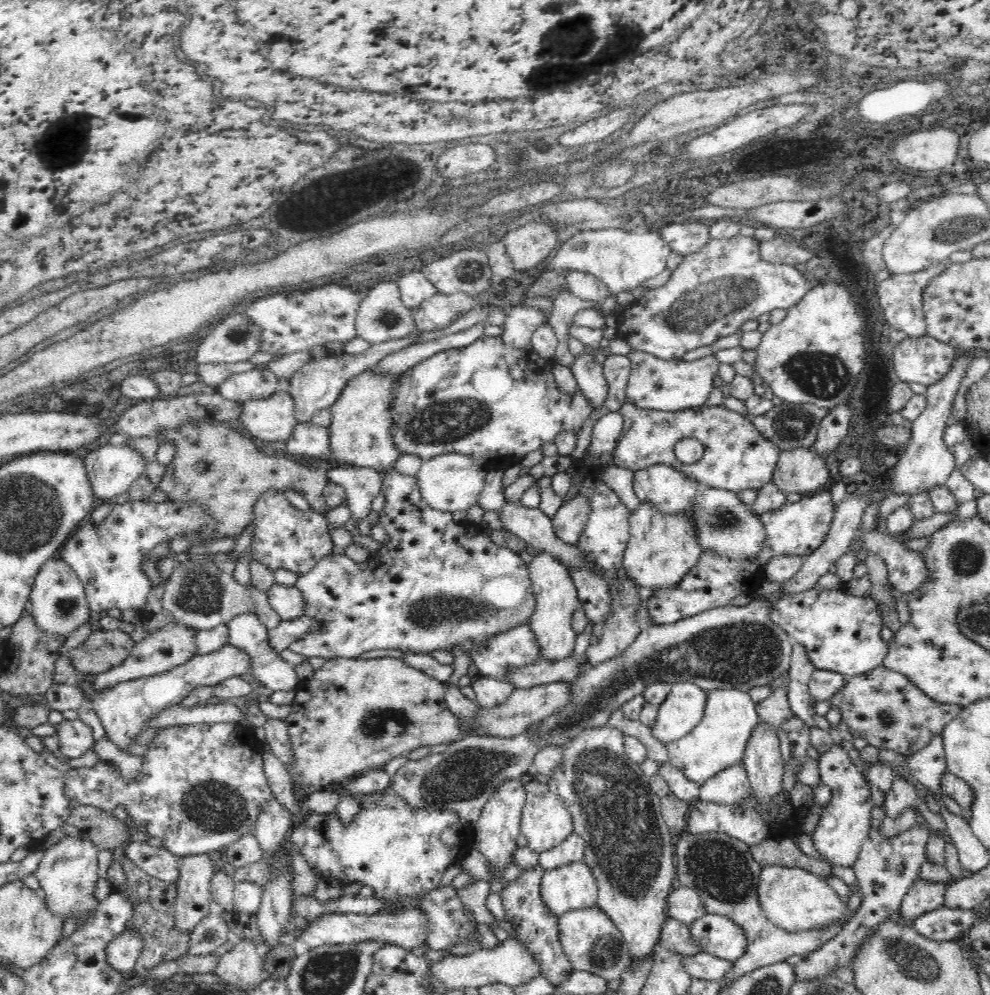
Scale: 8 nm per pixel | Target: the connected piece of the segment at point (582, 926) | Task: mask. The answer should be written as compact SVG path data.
M596 904L585 909L564 912L558 919L559 939L574 970L606 978L621 978L630 965L629 946L612 919Z

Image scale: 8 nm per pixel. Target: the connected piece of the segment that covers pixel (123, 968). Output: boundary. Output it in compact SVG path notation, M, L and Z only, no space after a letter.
M124 930L106 949L108 964L123 976L130 976L140 956L143 938L135 930Z

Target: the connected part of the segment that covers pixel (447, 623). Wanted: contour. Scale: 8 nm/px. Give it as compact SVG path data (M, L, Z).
M389 469L383 472L382 492L385 496L386 503L384 508L379 512L379 524L386 530L388 536L390 536L390 540L384 542L381 548L373 553L367 562L357 564L345 554L334 555L334 553L331 553L325 556L325 558L322 558L310 572L299 575L297 578L296 587L300 590L305 600L303 616L317 620L321 624L321 627L316 629L315 632L308 631L298 640L293 640L289 646L292 652L302 654L306 660L308 658L314 658L314 656L318 656L318 658L321 656L326 660L328 658L356 658L362 652L376 650L376 648L394 648L394 650L402 650L406 653L432 652L433 650L452 651L454 648L463 648L465 652L472 654L472 650L476 646L480 646L482 642L490 640L492 636L529 622L530 616L534 612L536 597L534 596L531 578L529 577L529 567L521 560L519 553L508 549L508 547L501 547L494 544L494 541L489 539L489 535L484 532L481 525L476 526L470 522L455 523L452 520L451 512L440 511L430 507L422 499L417 477L415 476L404 475L398 473L398 471L394 471L394 469Z

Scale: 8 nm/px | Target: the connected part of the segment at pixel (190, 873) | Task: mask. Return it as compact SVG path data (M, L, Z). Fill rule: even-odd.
M209 854L182 857L182 868L177 882L175 900L176 927L182 931L195 929L195 926L211 911L211 880L216 874Z

